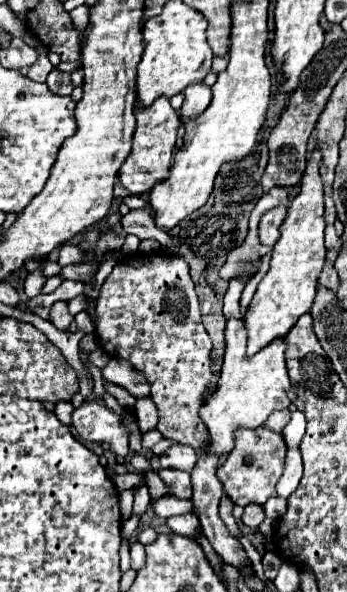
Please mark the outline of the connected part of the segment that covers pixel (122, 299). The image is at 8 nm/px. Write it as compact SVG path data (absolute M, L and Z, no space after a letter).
M157 251L149 253L149 257L119 261L99 289L95 305L95 335L101 349L109 357L127 359L139 373L145 375L151 387L151 397L159 409L157 429L167 439L195 449L197 465L191 471L191 501L201 521L203 535L209 539L215 553L219 553L221 559L233 567L249 563L243 547L229 535L219 517L219 501L223 497L223 485L215 477L219 455L209 451L209 431L199 417L201 403L205 403L209 383L213 379L209 357L213 345L201 321L195 283L189 275L185 259Z

